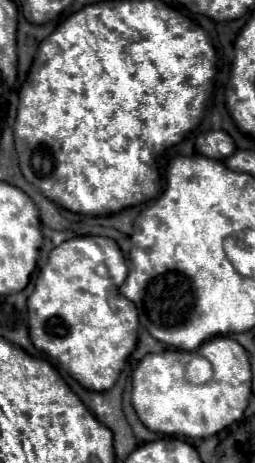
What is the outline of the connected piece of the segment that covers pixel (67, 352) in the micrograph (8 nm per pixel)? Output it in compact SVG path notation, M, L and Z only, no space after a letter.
M78 236L50 252L48 264L28 298L32 344L56 360L88 390L110 390L136 346L136 306L118 294L126 276L126 260L112 238Z

